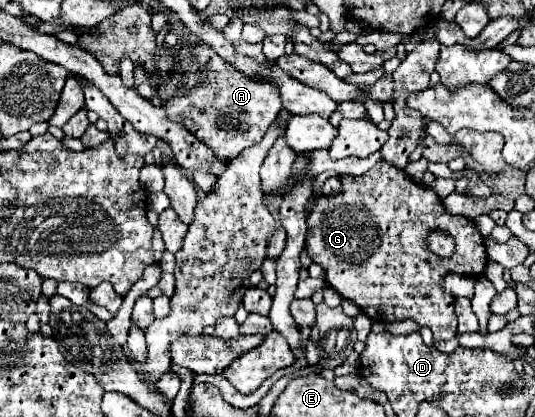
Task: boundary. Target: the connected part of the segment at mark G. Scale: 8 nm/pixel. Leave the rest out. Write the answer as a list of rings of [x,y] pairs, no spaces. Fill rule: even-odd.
[[[383,160],[363,176],[343,176],[341,184],[343,190],[331,198],[321,196],[315,206],[315,218],[307,218],[307,252],[313,262],[325,268],[327,284],[333,286],[343,298],[355,302],[371,320],[387,324],[411,318],[419,326],[431,328],[435,340],[451,340],[457,334],[457,316],[453,308],[455,298],[439,288],[439,280],[449,272],[475,278],[481,276],[487,264],[487,254],[479,230],[471,220],[449,214],[431,190],[415,184],[403,170]],[[429,230],[447,230],[457,242],[455,256],[439,258],[431,254],[425,246],[425,234]]]

